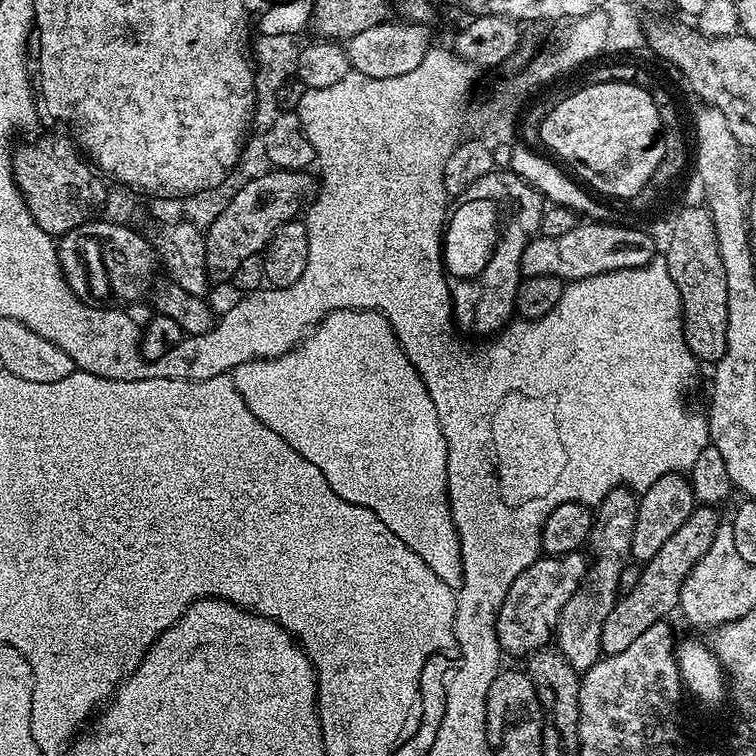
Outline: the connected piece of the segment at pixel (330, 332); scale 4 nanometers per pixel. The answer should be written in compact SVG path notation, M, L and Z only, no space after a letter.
M339 308L338 311L324 317L296 347L286 354L271 356L268 360L251 360L232 369L230 375L238 394L242 394L242 402L250 406L250 414L254 414L254 418L258 418L262 426L270 426L270 430L274 430L278 438L286 438L286 442L290 442L290 446L294 446L294 450L298 450L298 454L306 458L306 462L314 462L314 466L322 470L322 478L326 478L330 490L334 490L338 498L346 498L346 502L378 514L378 518L386 522L386 526L390 526L390 530L394 530L394 534L398 534L398 538L402 538L402 542L406 542L406 546L410 546L410 550L414 550L414 554L418 554L418 558L422 558L422 562L426 562L426 566L430 566L430 570L434 570L434 574L438 574L442 582L446 582L446 586L454 590L459 589L464 580L464 571L460 539L456 533L452 507L448 501L446 438L440 429L438 410L434 410L434 401L431 400L418 370L414 370L410 358L406 358L390 322L381 312L372 312L369 308Z

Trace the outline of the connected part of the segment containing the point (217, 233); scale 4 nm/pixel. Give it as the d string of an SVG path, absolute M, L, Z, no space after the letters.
M271 170L247 183L230 199L226 210L206 229L207 235L220 243L220 256L213 255L210 260L210 268L215 275L217 272L224 278L232 277L246 258L263 253L283 224L301 215L302 206L313 199L318 188L317 181L312 181L308 175L304 170Z

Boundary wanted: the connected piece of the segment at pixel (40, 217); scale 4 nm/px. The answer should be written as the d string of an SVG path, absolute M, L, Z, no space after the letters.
M44 136L33 144L24 144L21 148L19 145L12 154L16 187L24 196L34 222L53 238L64 236L93 219L104 207L106 189L105 181L97 175L93 165L81 155L75 143L64 136Z

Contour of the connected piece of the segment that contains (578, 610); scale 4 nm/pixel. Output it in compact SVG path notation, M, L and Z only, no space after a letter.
M617 486L612 488L610 494L606 494L604 501L598 505L590 537L593 553L591 552L589 570L584 575L580 589L573 594L570 602L566 602L566 606L562 606L560 619L556 622L555 647L577 673L587 672L590 665L601 659L602 622L606 622L606 614L610 614L610 610L616 605L618 578L622 568L630 564L637 503L637 497L631 488Z

